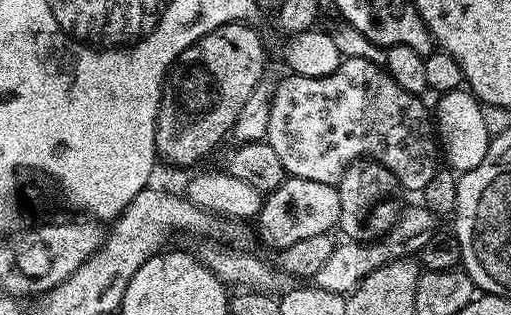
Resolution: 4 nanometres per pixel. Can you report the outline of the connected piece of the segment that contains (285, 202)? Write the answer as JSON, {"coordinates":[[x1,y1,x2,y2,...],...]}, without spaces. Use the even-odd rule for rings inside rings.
{"coordinates":[[286,177,275,190,264,196,261,211,255,220,255,231,269,247,280,249,287,245,295,245,295,241,307,241,315,237,315,233,332,232,340,221,339,193,334,185,323,185,323,181,307,181]]}

